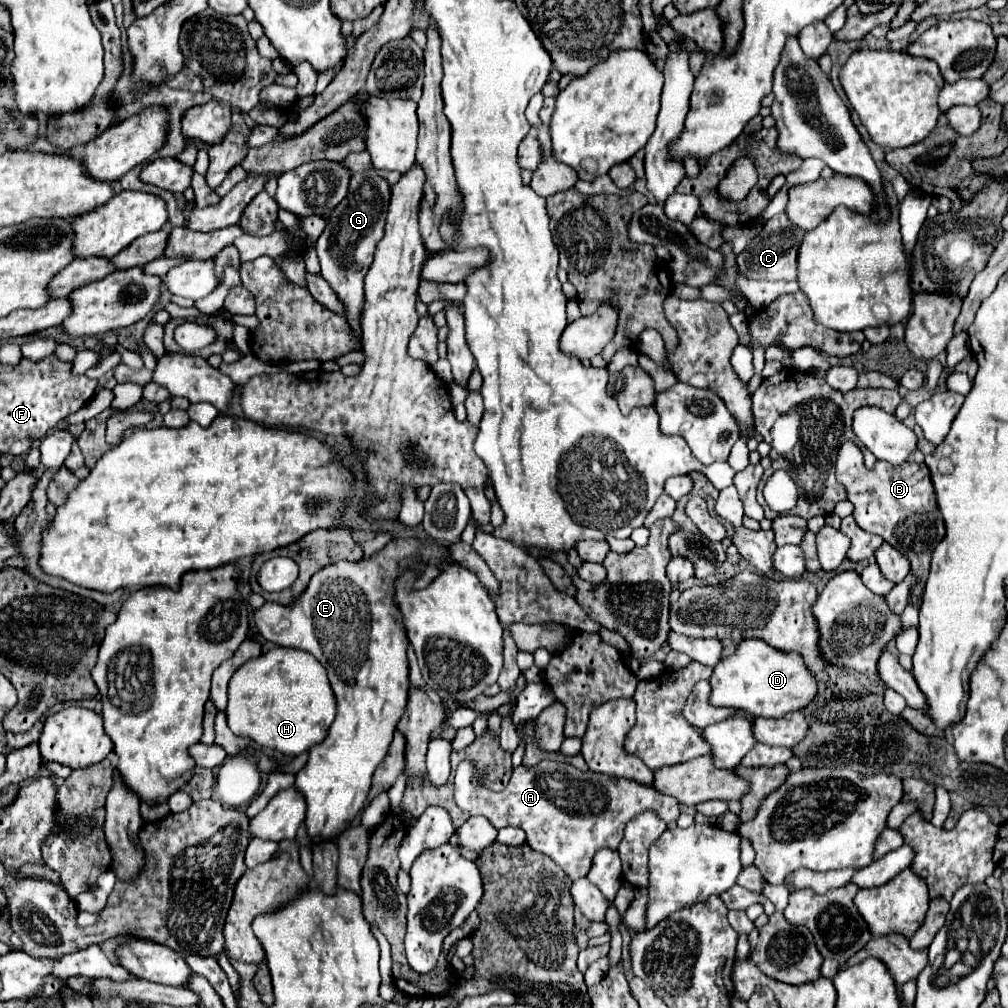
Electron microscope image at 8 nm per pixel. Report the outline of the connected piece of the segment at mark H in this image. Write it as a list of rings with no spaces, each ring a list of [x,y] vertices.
[[[274,647],[268,653],[246,661],[228,685],[228,727],[288,757],[298,757],[326,739],[336,717],[336,699],[326,671],[310,653],[294,647]]]

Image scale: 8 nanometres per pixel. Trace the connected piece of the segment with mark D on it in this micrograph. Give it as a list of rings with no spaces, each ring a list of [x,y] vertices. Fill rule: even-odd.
[[[744,639],[732,655],[722,659],[712,671],[710,685],[712,705],[736,707],[750,717],[780,719],[786,713],[806,707],[818,695],[818,681],[798,653],[774,649],[760,639]]]

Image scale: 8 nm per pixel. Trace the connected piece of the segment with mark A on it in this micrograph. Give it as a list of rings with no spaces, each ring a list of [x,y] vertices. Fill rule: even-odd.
[[[464,759],[458,769],[456,769],[456,779],[454,779],[454,799],[458,803],[460,809],[468,811],[471,816],[486,817],[496,829],[502,827],[520,827],[526,833],[526,843],[534,849],[540,851],[544,855],[550,855],[564,873],[582,873],[586,875],[592,867],[592,857],[598,849],[616,849],[620,839],[622,839],[622,831],[626,827],[626,823],[638,815],[640,811],[652,809],[656,811],[666,823],[676,821],[680,815],[680,803],[664,793],[658,793],[654,787],[624,779],[624,777],[612,777],[612,775],[602,775],[602,773],[594,773],[594,771],[580,771],[574,765],[566,765],[566,763],[558,763],[558,761],[548,761],[542,759],[538,765],[520,765],[518,769],[514,769],[510,783],[504,791],[488,791],[484,785],[474,781],[474,763],[470,759]]]

